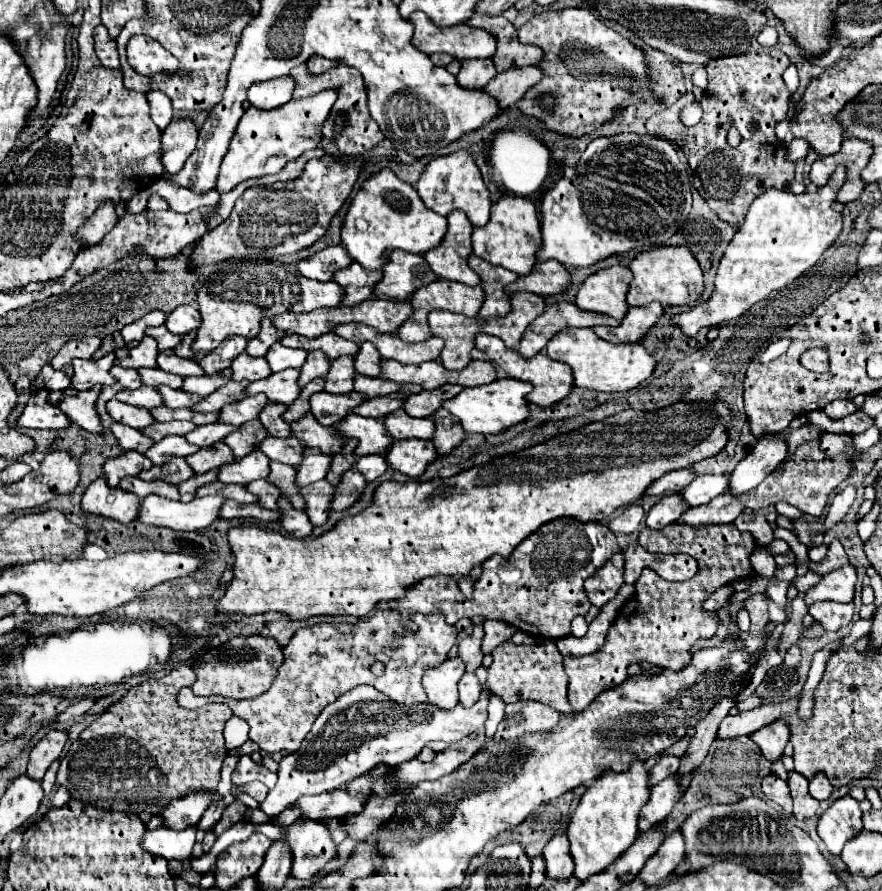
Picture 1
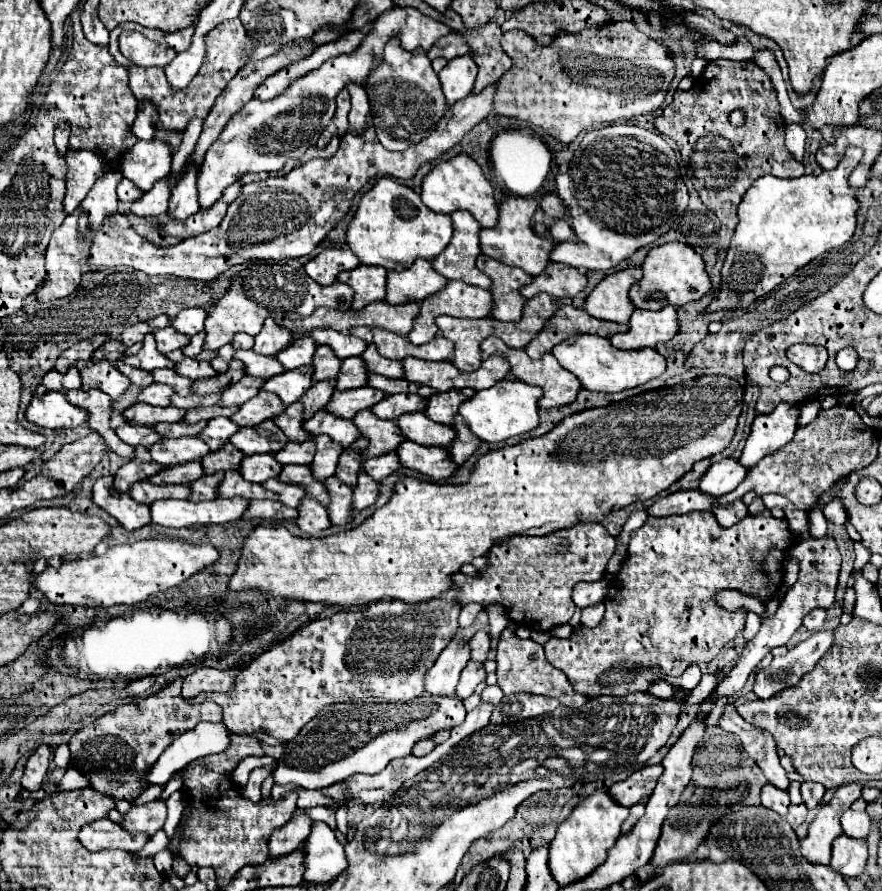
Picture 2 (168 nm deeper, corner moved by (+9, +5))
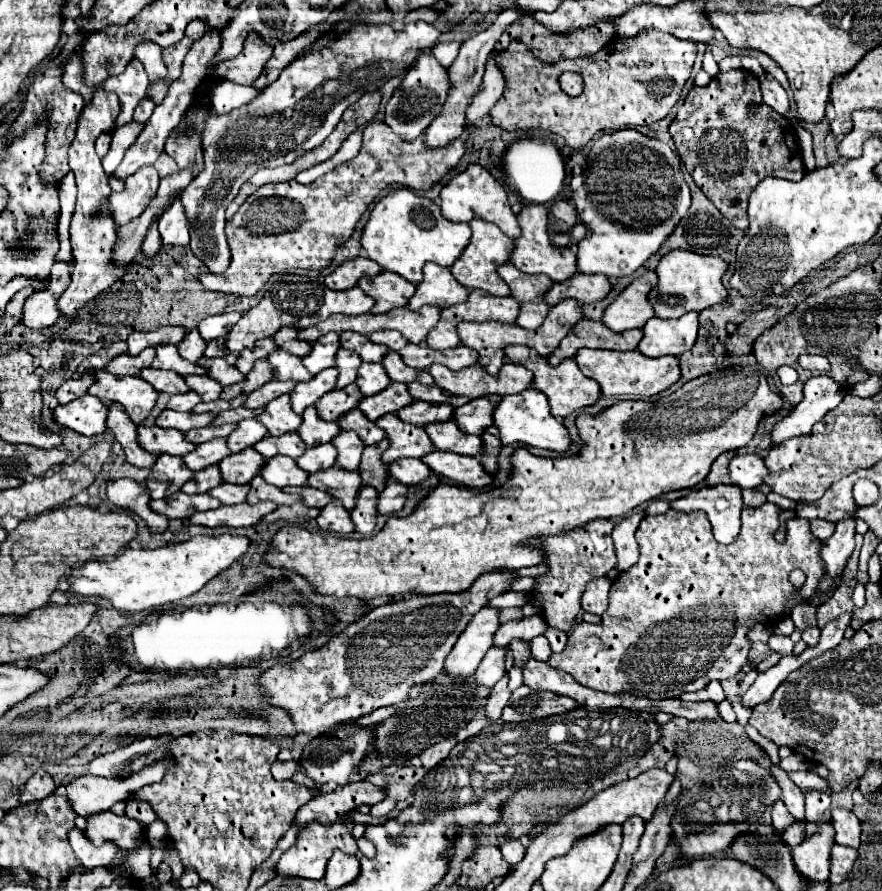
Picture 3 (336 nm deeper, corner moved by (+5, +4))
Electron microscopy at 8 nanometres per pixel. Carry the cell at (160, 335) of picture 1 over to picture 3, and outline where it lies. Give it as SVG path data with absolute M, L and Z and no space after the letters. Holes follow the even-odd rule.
M194 329L184 337L184 343L180 343L178 349L180 349L180 355L184 355L184 359L188 359L190 363L196 363L204 355L206 341L200 339L200 333Z

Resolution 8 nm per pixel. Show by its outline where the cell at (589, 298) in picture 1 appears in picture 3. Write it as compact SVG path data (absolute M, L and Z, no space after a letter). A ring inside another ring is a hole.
M646 271L632 285L628 285L604 311L604 325L614 333L642 329L644 323L654 317L654 309L648 303L648 293L656 283L658 275L654 271Z

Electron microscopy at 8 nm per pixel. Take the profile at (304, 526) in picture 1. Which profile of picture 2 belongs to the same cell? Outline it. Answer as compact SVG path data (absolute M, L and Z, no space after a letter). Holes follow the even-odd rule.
M302 498L300 506L298 506L298 518L296 518L296 526L310 534L310 536L316 536L318 532L322 532L324 528L330 526L328 522L328 516L326 516L326 510L322 504L318 504L314 498Z

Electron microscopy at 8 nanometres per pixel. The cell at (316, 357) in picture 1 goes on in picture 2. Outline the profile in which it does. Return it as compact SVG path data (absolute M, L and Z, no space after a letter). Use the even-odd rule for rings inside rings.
M318 346L314 352L314 360L312 360L312 382L318 380L328 380L328 378L336 378L338 370L340 370L340 358L336 358L332 354L332 350L328 350L328 346Z

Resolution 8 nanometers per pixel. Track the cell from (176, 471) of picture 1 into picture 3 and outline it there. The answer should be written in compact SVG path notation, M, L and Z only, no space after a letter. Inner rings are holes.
M208 467L208 471L198 471L192 481L188 481L182 491L184 493L208 493L210 489L222 485L222 475L218 467Z

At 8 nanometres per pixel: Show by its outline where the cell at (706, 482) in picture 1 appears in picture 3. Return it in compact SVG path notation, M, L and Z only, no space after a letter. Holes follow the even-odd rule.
M756 453L736 455L730 461L730 477L742 489L760 487L764 483L766 475L768 475L768 469L764 465L764 459L760 455L756 455Z

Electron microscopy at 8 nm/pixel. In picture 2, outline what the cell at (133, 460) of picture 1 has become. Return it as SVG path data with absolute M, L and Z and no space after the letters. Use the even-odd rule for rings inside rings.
M138 446L134 450L134 458L130 462L122 464L120 470L114 474L114 490L126 492L132 482L144 480L150 474L156 474L156 470L160 470L160 466L156 466L156 462L152 462L150 452L144 446Z

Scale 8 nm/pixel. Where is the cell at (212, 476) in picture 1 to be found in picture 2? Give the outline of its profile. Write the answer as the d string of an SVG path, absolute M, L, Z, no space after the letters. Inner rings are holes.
M216 472L212 476L202 476L194 482L190 482L190 500L210 500L216 498L214 490L216 490L216 482L220 482L224 474Z

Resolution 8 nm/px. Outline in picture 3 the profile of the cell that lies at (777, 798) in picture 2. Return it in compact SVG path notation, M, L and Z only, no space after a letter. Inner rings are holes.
M782 801L776 803L772 807L772 827L776 829L776 833L784 833L786 827L792 825L792 823L794 823L794 819L792 819L792 815L788 815L786 805Z

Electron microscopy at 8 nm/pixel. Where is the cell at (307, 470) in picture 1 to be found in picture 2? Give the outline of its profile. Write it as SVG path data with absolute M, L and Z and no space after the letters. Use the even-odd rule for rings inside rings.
M316 436L312 440L316 444L316 454L310 464L310 470L316 480L324 480L334 474L336 458L340 456L340 450L344 450L344 448L336 446L336 442L332 442L330 438L324 438L324 436Z

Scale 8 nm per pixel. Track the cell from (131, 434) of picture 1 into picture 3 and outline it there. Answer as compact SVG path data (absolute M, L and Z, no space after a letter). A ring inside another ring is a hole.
M138 427L140 445L150 453L168 453L168 455L186 455L196 449L192 441L178 429L160 429L160 427Z

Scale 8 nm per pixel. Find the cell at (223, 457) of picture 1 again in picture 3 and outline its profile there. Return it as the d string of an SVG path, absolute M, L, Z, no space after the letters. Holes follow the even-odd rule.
M248 449L224 459L224 463L220 463L220 471L226 483L244 485L244 483L250 483L256 475L260 475L264 463L266 459L260 453L256 453L254 449Z

